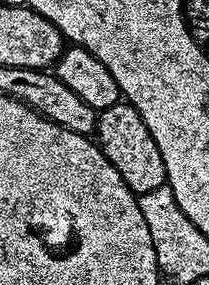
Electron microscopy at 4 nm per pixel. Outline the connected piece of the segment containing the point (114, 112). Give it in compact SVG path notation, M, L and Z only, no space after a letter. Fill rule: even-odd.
M120 103L98 110L94 136L99 149L107 156L109 163L117 167L121 179L132 193L140 195L167 184L165 159L161 159L161 151L157 151L157 143L153 143L153 135L149 135L149 127L145 127L145 119L141 119L134 105Z

